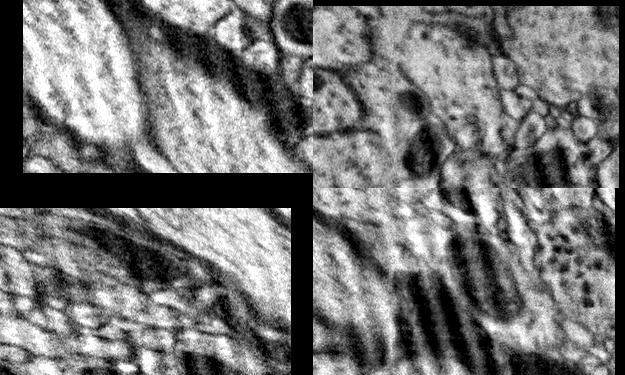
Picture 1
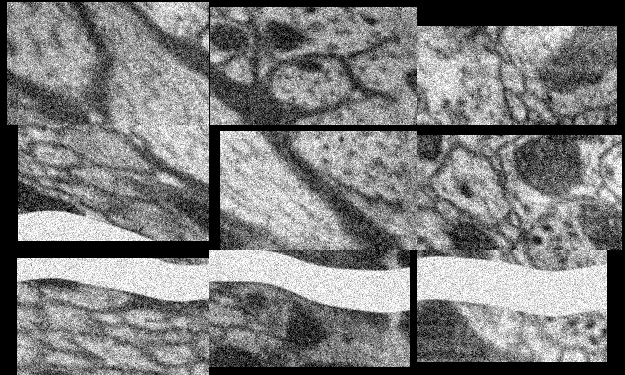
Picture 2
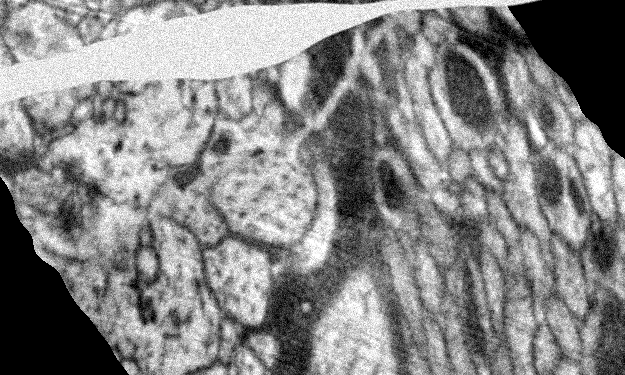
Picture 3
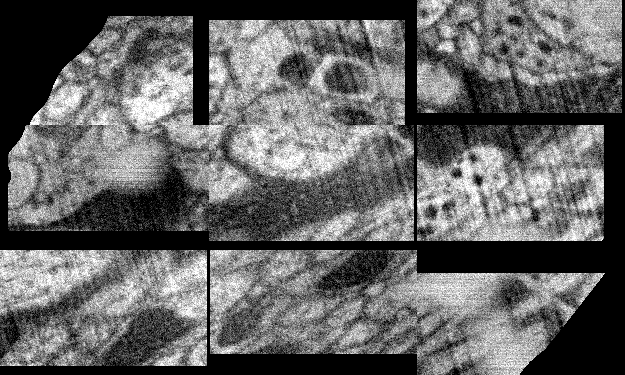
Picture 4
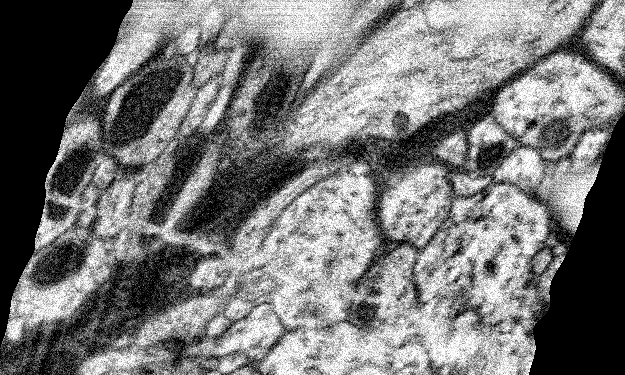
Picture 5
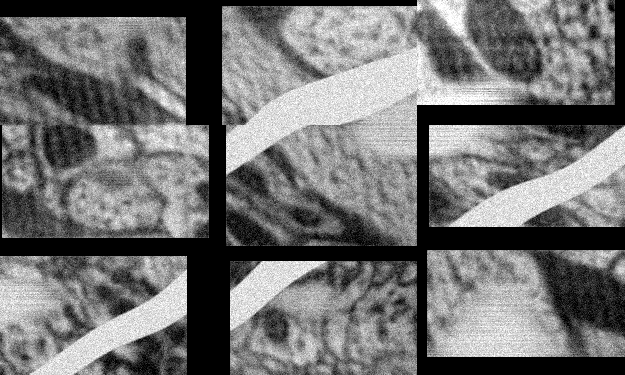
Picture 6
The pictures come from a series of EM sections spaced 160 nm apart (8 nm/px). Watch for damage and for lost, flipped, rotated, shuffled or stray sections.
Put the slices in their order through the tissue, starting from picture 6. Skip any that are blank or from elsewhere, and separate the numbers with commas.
6, 1, 2, 5, 3, 4

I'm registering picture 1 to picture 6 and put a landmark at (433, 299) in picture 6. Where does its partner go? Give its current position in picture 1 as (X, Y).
(35, 63)

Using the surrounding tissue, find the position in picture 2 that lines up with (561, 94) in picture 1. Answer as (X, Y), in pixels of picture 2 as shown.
(559, 103)

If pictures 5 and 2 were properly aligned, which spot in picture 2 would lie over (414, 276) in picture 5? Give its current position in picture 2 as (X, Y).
(367, 52)

